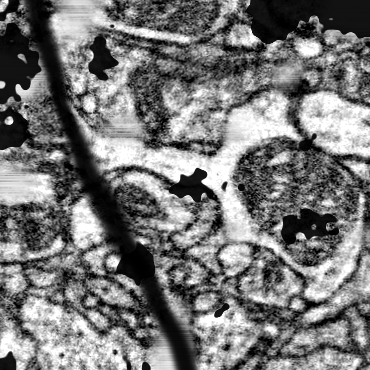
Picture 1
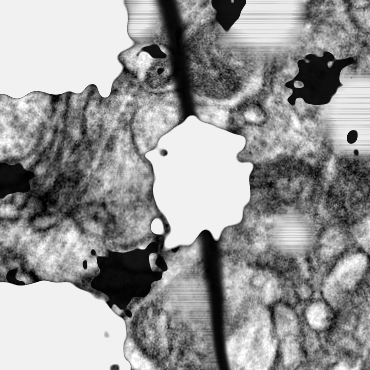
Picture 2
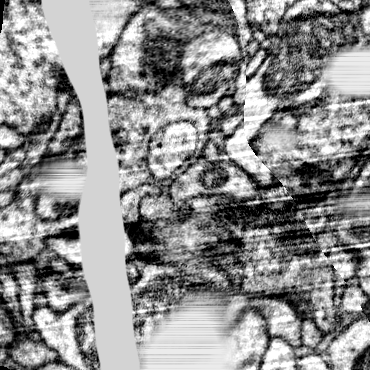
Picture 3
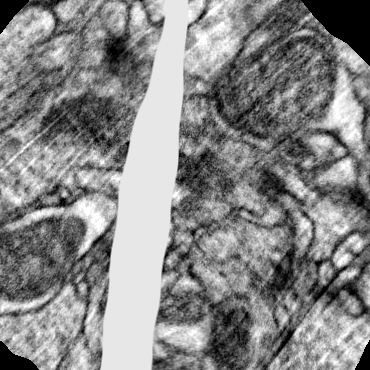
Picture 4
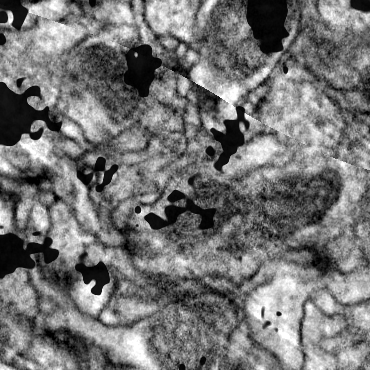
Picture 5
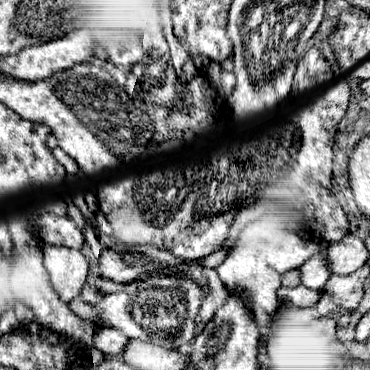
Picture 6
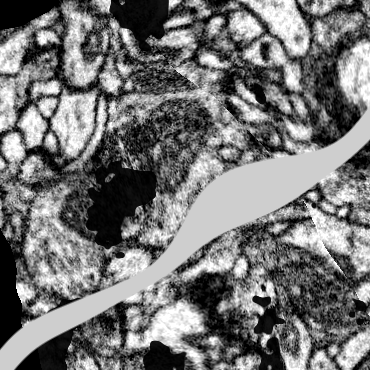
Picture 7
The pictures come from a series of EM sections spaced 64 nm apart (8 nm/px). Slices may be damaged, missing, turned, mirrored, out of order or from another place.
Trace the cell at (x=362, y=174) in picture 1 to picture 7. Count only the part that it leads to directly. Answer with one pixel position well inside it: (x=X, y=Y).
(x=111, y=83)

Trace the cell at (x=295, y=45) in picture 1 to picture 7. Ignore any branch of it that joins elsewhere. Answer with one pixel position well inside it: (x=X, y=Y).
(x=82, y=53)

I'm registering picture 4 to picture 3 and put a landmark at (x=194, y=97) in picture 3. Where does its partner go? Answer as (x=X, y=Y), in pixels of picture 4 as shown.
(x=201, y=290)

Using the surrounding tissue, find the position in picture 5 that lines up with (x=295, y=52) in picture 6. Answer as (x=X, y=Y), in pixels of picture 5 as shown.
(x=272, y=59)

